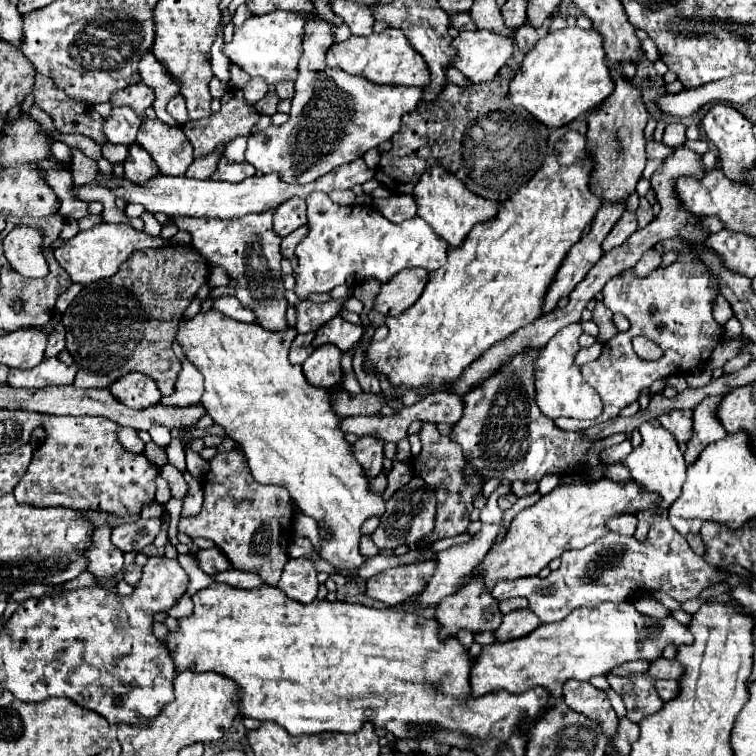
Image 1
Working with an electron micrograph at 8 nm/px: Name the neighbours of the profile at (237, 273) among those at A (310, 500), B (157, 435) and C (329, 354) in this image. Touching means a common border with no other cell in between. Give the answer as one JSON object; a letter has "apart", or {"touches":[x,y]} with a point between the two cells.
{"A":{"touches":[269,330]},"B":"apart","C":"apart"}

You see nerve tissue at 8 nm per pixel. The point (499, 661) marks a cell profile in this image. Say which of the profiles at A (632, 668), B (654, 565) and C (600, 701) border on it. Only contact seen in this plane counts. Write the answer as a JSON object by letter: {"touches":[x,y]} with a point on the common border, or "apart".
{"A":{"touches":[629,661]},"B":{"touches":[584,606]},"C":{"touches":[568,680]}}

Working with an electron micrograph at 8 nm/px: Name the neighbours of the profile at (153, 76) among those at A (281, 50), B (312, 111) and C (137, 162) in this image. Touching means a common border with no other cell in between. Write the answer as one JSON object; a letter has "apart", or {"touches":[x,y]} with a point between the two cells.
{"A":"apart","B":"apart","C":"apart"}

